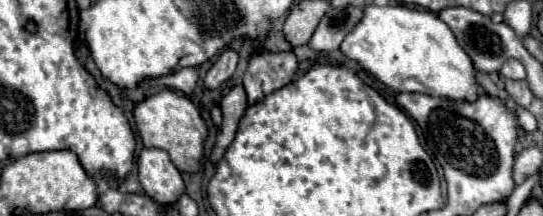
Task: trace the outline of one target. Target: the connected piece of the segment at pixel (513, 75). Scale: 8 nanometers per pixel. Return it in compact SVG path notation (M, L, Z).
M507 59L499 73L505 75L507 79L523 79L525 77L525 67L517 59Z

